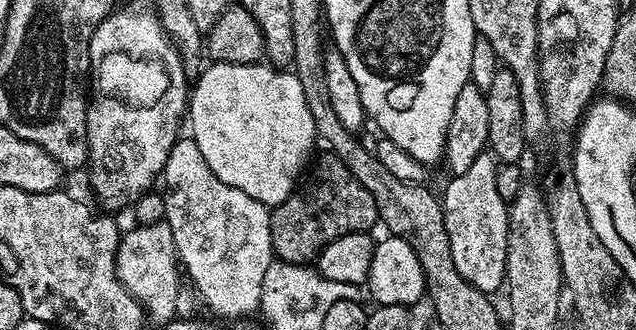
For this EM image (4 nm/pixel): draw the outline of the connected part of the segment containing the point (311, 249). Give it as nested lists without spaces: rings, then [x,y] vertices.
[[[324,152],[324,155],[320,159],[318,158],[315,159],[316,167],[314,167],[315,162],[311,167],[312,175],[310,175],[310,170],[307,177],[292,191],[292,195],[282,204],[271,207],[270,210],[272,253],[277,259],[294,265],[303,266],[311,263],[320,250],[326,248],[326,244],[347,234],[371,231],[373,229],[371,226],[377,225],[378,222],[374,196],[370,196],[370,192],[366,192],[366,188],[362,184],[358,184],[358,180],[354,180],[354,176],[346,168],[346,164],[342,164],[342,160],[338,160],[336,155],[331,152]]]

